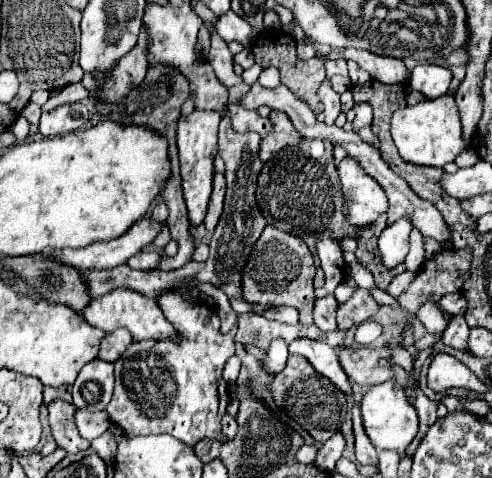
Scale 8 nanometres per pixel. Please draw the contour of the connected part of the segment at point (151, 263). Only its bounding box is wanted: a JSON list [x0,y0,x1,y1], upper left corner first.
[128,251,160,271]

